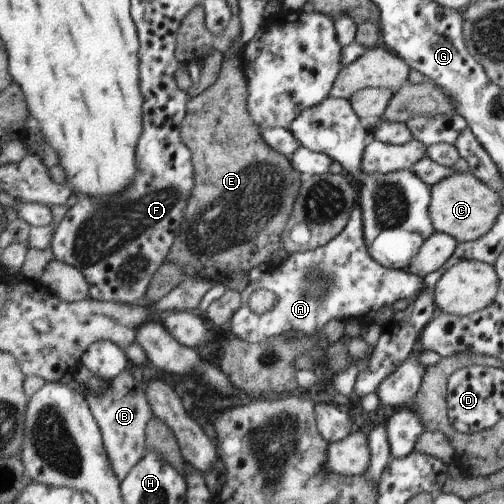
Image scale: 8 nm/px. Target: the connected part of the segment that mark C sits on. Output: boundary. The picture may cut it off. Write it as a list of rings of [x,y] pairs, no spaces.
[[[451,172],[439,184],[433,184],[429,188],[429,216],[434,232],[447,234],[456,243],[473,241],[485,235],[501,212],[502,202],[499,193],[467,172]]]

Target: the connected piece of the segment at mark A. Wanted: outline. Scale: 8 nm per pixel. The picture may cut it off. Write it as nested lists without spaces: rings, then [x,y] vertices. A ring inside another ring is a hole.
[[[359,207],[354,208],[347,227],[330,243],[323,247],[292,253],[283,262],[276,262],[268,267],[257,281],[250,281],[240,293],[240,308],[231,316],[229,324],[234,336],[249,343],[259,343],[278,335],[291,337],[311,337],[323,330],[329,320],[357,320],[361,328],[374,323],[375,315],[383,306],[391,307],[397,300],[413,301],[425,288],[423,277],[416,276],[403,269],[387,269],[379,265],[368,254],[363,239],[362,213]],[[265,289],[275,295],[275,304],[264,314],[254,314],[249,310],[248,299],[252,292]]]

